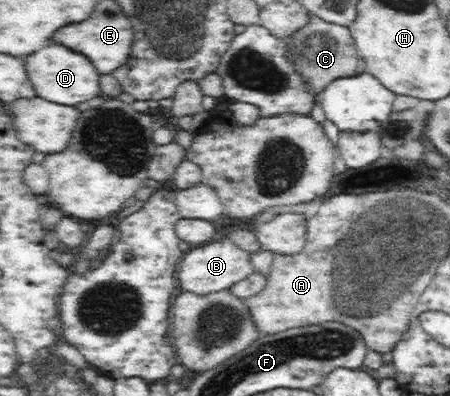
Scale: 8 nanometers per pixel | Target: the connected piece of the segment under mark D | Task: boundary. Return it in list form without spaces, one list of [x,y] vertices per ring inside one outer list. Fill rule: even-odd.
[[[50,44],[23,59],[28,79],[33,83],[36,93],[49,102],[75,106],[85,100],[102,96],[99,94],[101,74],[84,54],[60,44]]]

